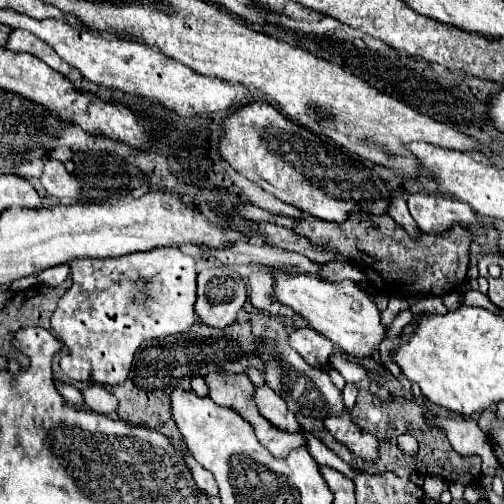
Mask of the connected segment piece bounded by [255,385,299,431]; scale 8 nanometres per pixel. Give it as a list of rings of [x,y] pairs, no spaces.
[[[267,385],[257,387],[255,401],[257,401],[257,407],[259,407],[261,415],[265,419],[269,419],[273,425],[277,425],[281,429],[287,429],[287,431],[299,429],[299,425],[295,421],[295,415],[287,409],[285,401],[271,387],[267,387]]]

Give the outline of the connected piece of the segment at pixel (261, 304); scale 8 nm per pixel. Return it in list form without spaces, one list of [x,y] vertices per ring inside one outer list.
[[[253,271],[247,277],[249,281],[249,299],[251,305],[259,311],[267,311],[271,315],[281,317],[293,317],[293,311],[289,307],[281,307],[273,295],[273,277],[267,271]]]

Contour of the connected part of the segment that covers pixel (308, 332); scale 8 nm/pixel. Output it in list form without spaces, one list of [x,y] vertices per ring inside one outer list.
[[[299,327],[289,331],[289,345],[309,363],[321,369],[321,363],[329,363],[329,355],[333,353],[333,341],[325,335],[317,333],[311,327]]]

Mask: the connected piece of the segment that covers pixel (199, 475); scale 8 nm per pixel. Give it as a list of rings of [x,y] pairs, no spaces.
[[[187,455],[185,461],[187,461],[187,465],[191,467],[193,479],[195,479],[195,483],[197,483],[197,487],[199,487],[201,492],[205,493],[208,497],[218,496],[219,489],[213,475],[211,475],[207,469],[203,469],[197,461],[193,461],[191,455]]]

